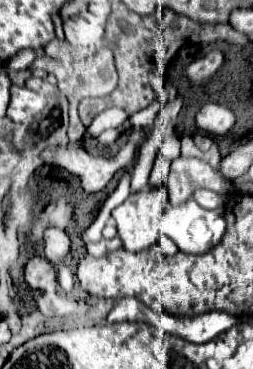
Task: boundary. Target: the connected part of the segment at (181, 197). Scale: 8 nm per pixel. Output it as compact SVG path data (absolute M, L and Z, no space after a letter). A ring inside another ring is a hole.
M193 157L171 161L171 173L165 187L169 189L169 203L173 207L189 201L197 189L211 189L223 197L233 191L231 183L227 183L219 171L215 171L207 161Z

